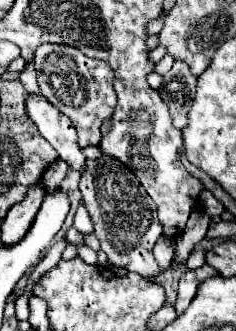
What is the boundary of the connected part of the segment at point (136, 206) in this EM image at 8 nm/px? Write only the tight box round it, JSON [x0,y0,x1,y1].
[80,156,162,278]

